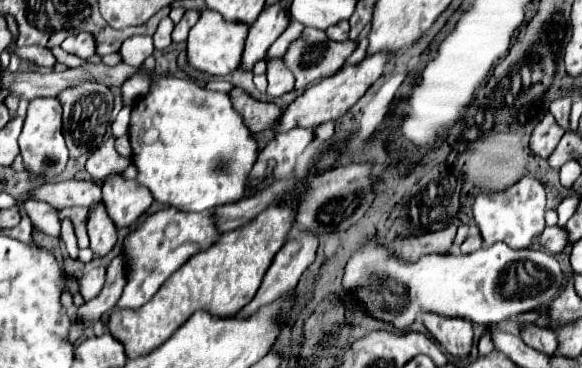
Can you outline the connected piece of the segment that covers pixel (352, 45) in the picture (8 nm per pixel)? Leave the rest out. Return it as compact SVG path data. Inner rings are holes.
M304 28L302 38L298 38L290 46L290 50L286 52L286 56L284 56L286 66L296 76L296 90L304 90L310 82L322 80L322 78L328 78L328 76L336 74L344 66L346 58L356 50L356 46L358 44L356 42L350 42L350 40L346 40L346 42L332 42L332 40L328 40L326 32L322 32L322 30Z

